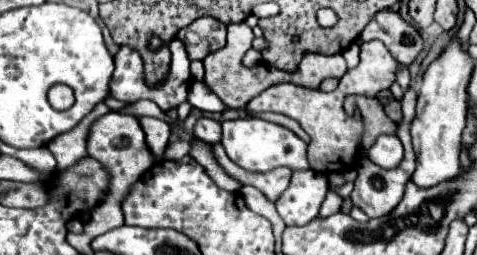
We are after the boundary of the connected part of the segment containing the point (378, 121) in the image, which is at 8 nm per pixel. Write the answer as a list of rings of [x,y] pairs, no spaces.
[[[350,96],[344,102],[344,110],[350,116],[360,114],[364,122],[364,132],[360,136],[360,148],[368,150],[378,136],[382,134],[394,134],[396,124],[386,116],[384,106],[376,98],[366,98],[366,96]]]

